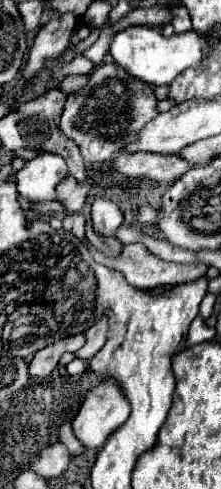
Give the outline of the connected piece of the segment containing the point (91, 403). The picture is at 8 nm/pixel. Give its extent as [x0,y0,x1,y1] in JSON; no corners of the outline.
[73,379,129,447]

